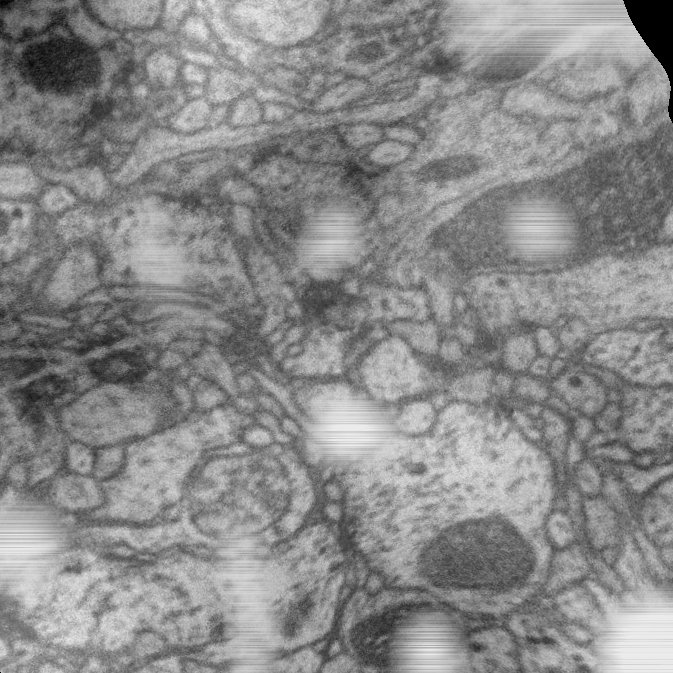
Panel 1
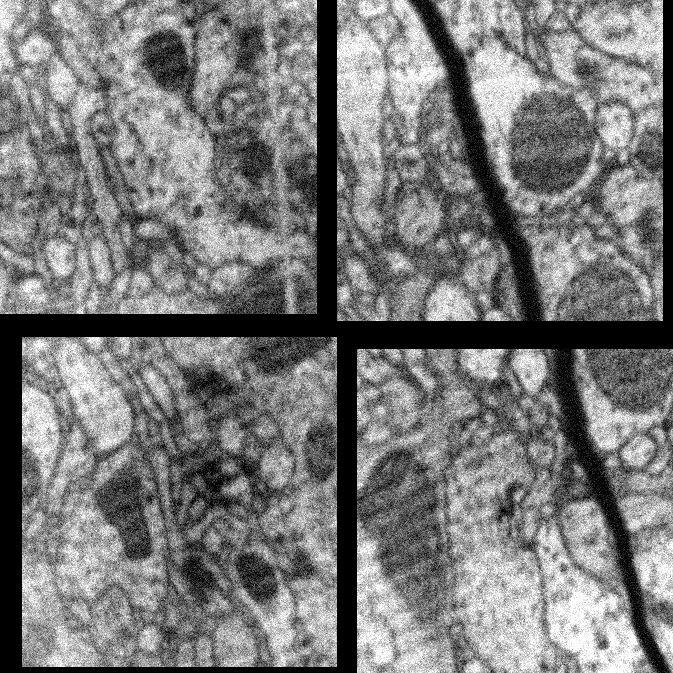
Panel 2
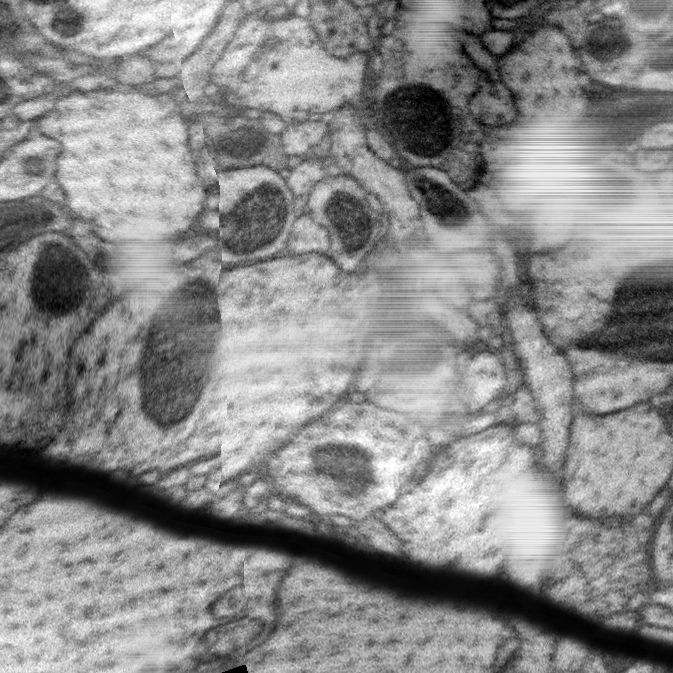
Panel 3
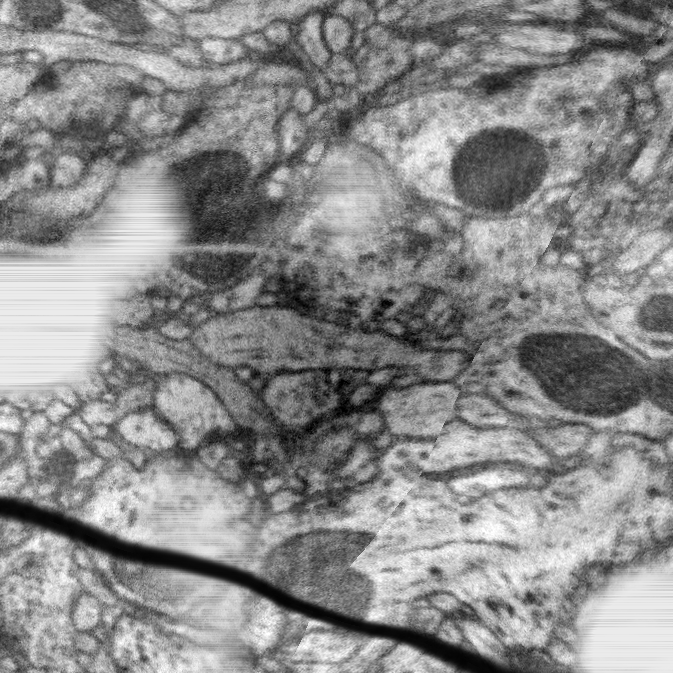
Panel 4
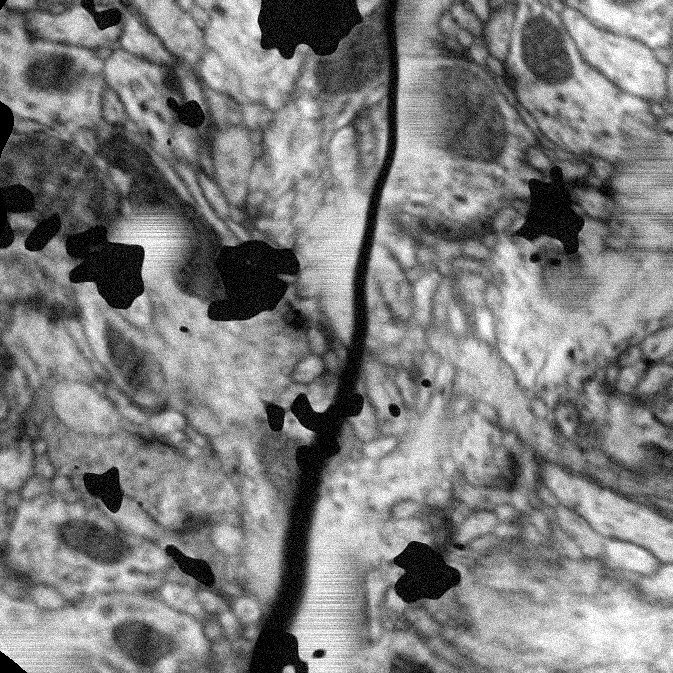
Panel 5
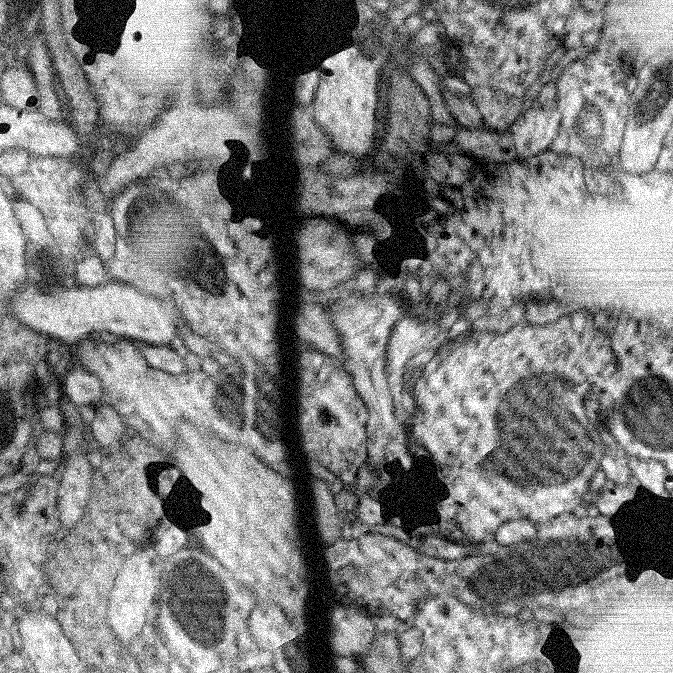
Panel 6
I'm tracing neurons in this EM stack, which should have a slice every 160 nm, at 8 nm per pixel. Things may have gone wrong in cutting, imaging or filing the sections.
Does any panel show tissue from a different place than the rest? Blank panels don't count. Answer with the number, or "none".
3

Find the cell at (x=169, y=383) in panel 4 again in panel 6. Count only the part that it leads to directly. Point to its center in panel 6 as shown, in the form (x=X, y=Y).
(x=316, y=412)

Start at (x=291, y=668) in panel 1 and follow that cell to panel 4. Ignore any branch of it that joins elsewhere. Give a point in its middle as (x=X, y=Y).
(x=331, y=647)

